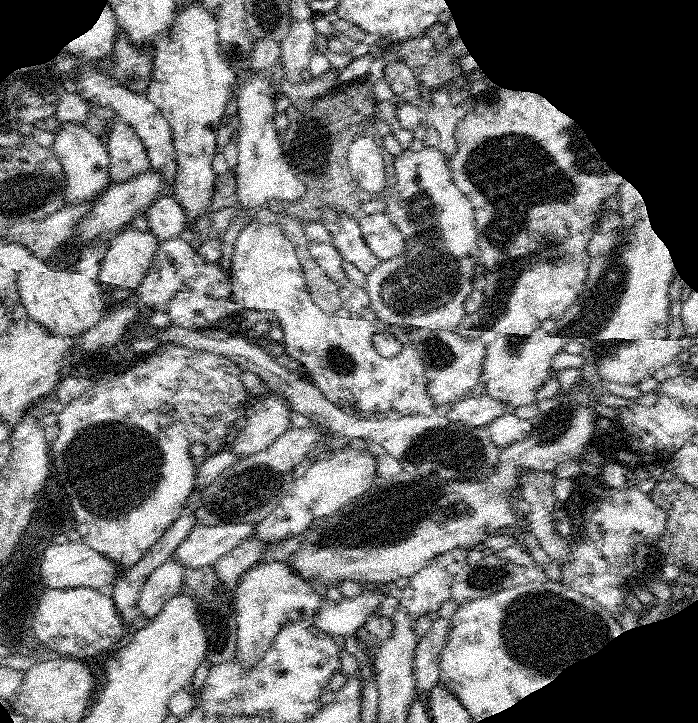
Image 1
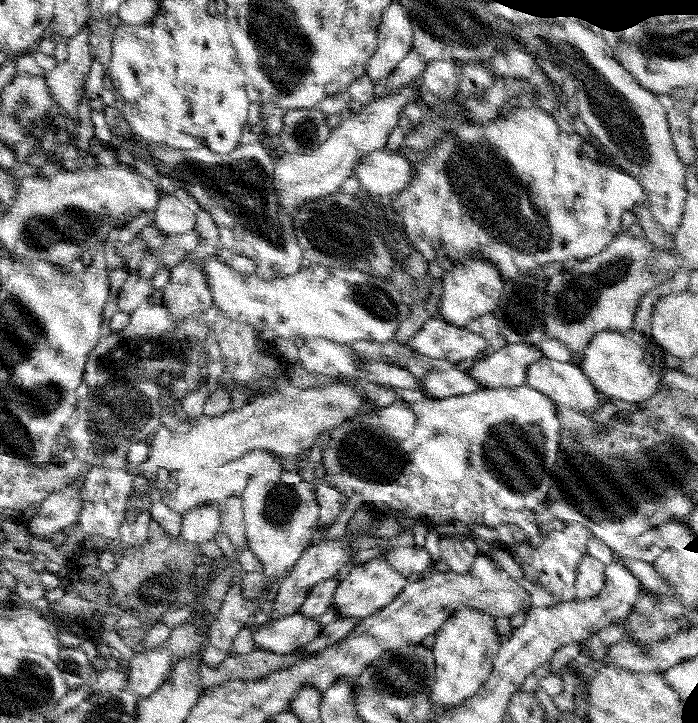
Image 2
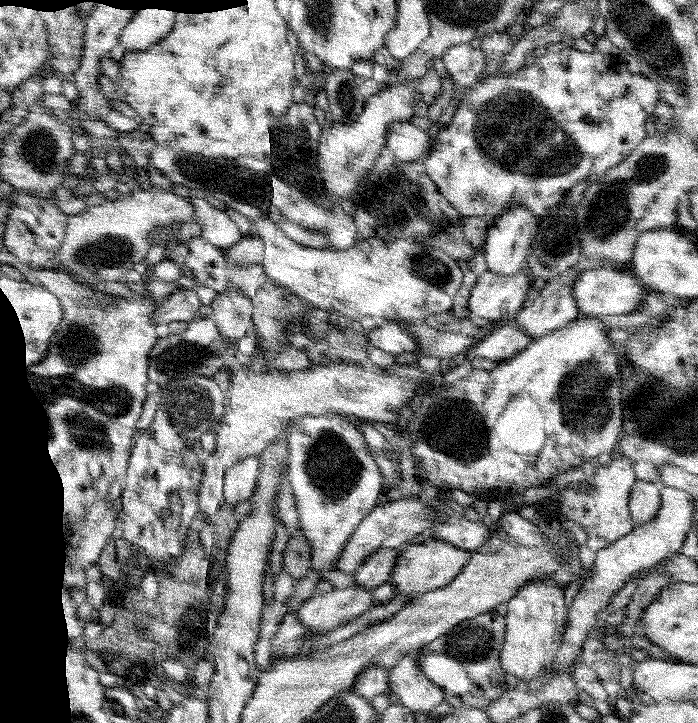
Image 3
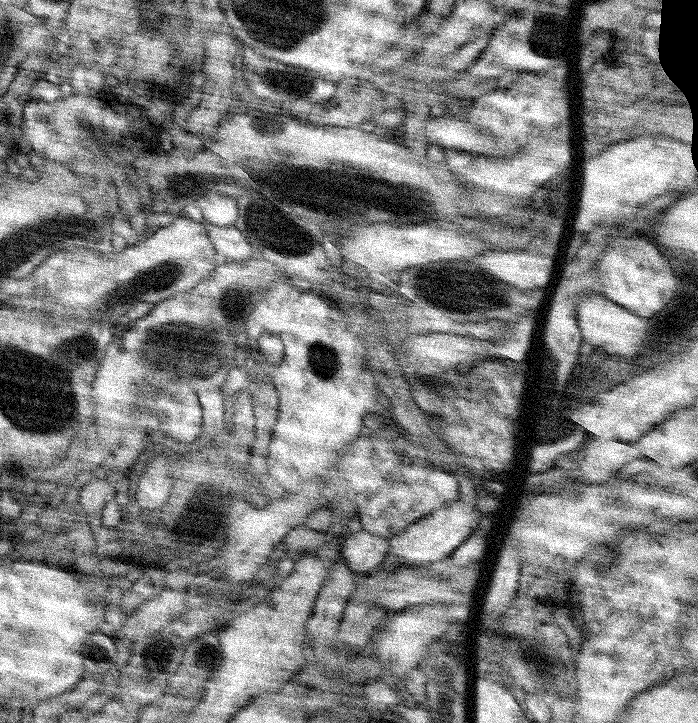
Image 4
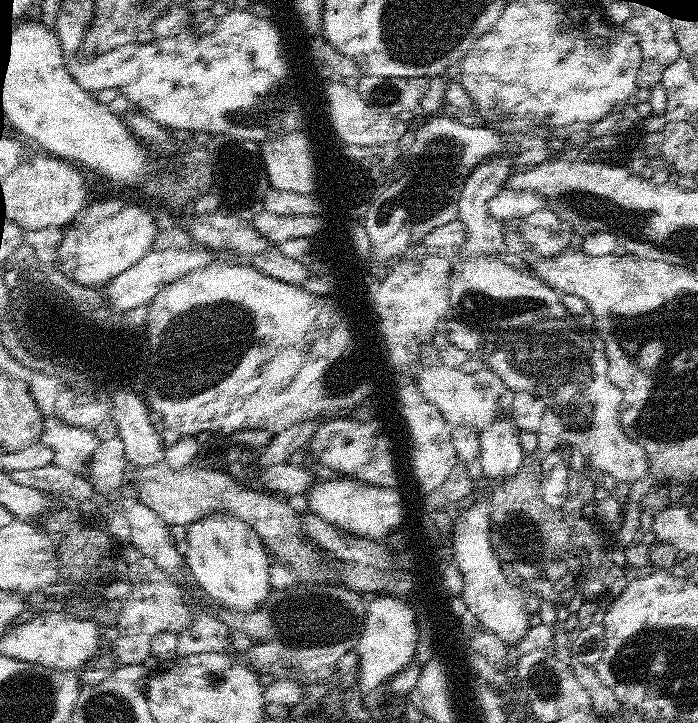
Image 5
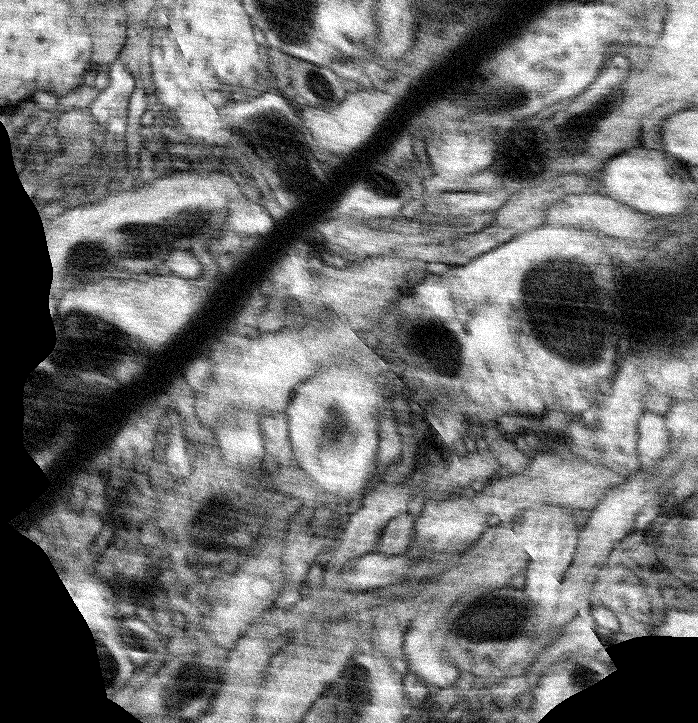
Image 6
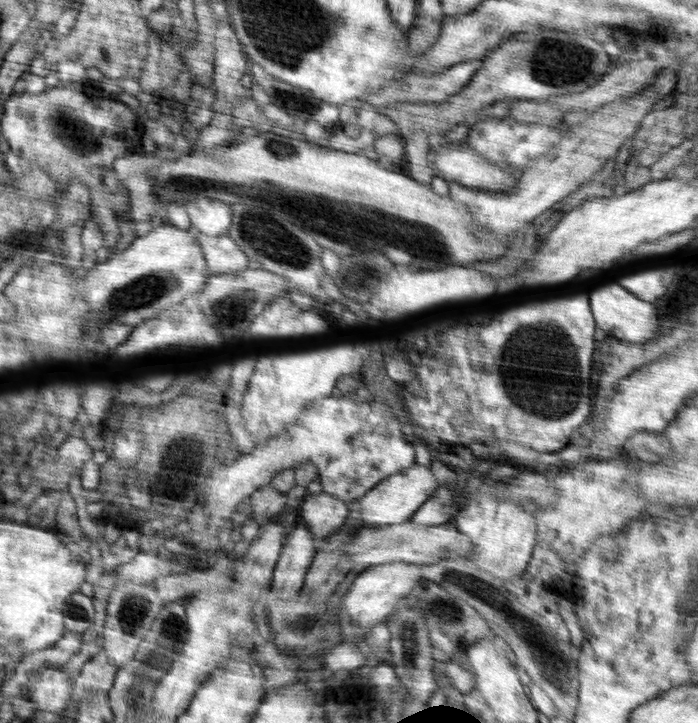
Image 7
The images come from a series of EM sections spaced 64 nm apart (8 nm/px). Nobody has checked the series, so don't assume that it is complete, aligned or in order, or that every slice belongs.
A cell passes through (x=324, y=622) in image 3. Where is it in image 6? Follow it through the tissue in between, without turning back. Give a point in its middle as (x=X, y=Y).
(x=377, y=570)

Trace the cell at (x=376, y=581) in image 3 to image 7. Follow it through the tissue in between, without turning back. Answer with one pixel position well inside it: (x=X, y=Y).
(x=325, y=515)

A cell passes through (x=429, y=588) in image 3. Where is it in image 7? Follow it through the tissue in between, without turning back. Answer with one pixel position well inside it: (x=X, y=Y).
(x=393, y=503)

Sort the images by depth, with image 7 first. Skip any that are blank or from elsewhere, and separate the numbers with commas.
7, 4, 1, 5, 6, 2, 3

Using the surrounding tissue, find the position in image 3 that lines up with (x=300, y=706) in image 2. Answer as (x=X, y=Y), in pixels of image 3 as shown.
(x=368, y=675)

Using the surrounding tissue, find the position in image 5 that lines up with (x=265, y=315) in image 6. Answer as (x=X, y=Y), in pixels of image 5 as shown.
(x=453, y=349)

